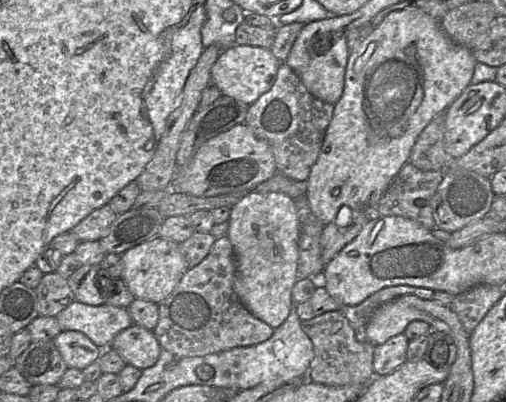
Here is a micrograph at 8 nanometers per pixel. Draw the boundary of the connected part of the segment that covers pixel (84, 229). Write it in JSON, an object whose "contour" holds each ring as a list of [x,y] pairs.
{"contour":[[[109,204],[94,210],[71,232],[82,241],[99,241],[109,231],[109,228],[118,215],[112,210]]]}

